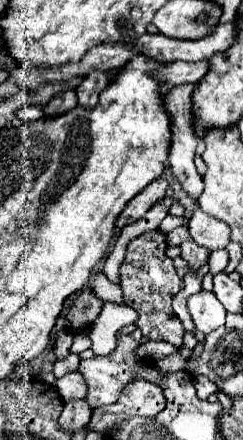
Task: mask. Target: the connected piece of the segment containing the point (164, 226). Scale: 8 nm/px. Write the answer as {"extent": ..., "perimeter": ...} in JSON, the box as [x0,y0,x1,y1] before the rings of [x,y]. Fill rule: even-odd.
{"extent":[160,216,188,234],"perimeter":[[[166,216],[164,218],[164,222],[160,224],[160,232],[164,232],[164,234],[168,234],[170,230],[174,230],[174,228],[178,228],[178,226],[186,226],[188,222],[186,222],[186,218],[176,218],[176,216]]]}

